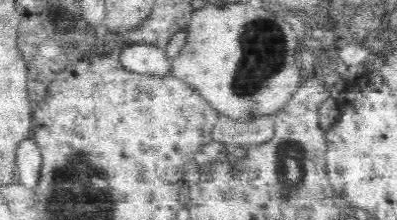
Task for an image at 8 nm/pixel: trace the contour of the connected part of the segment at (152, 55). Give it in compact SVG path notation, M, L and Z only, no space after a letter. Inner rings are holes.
M130 44L118 55L119 62L130 71L138 73L170 73L170 59L163 48L154 44Z

